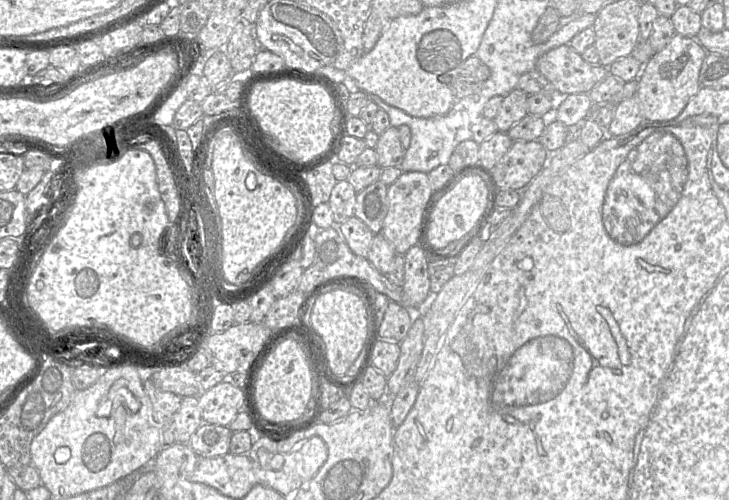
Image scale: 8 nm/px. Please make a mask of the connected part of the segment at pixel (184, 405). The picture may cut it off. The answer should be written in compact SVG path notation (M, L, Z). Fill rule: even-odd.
M198 396L182 397L178 410L173 414L176 442L188 444L190 437L202 424Z

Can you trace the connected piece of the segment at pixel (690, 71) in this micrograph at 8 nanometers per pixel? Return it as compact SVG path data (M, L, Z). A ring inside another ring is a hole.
M675 34L670 42L660 51L654 52L651 58L643 65L637 79L637 98L644 121L670 121L678 117L684 110L689 100L700 89L699 75L707 51L696 38Z

